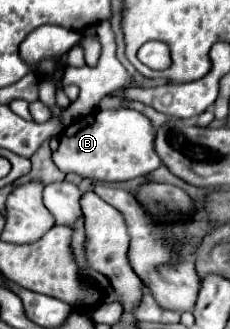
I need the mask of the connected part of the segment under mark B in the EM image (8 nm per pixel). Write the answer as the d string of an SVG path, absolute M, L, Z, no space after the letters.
M123 107L109 111L99 109L89 117L73 121L65 129L65 135L61 133L59 149L51 153L51 159L63 173L77 173L97 181L127 181L147 175L161 165L153 153L153 133L151 121L137 111Z

